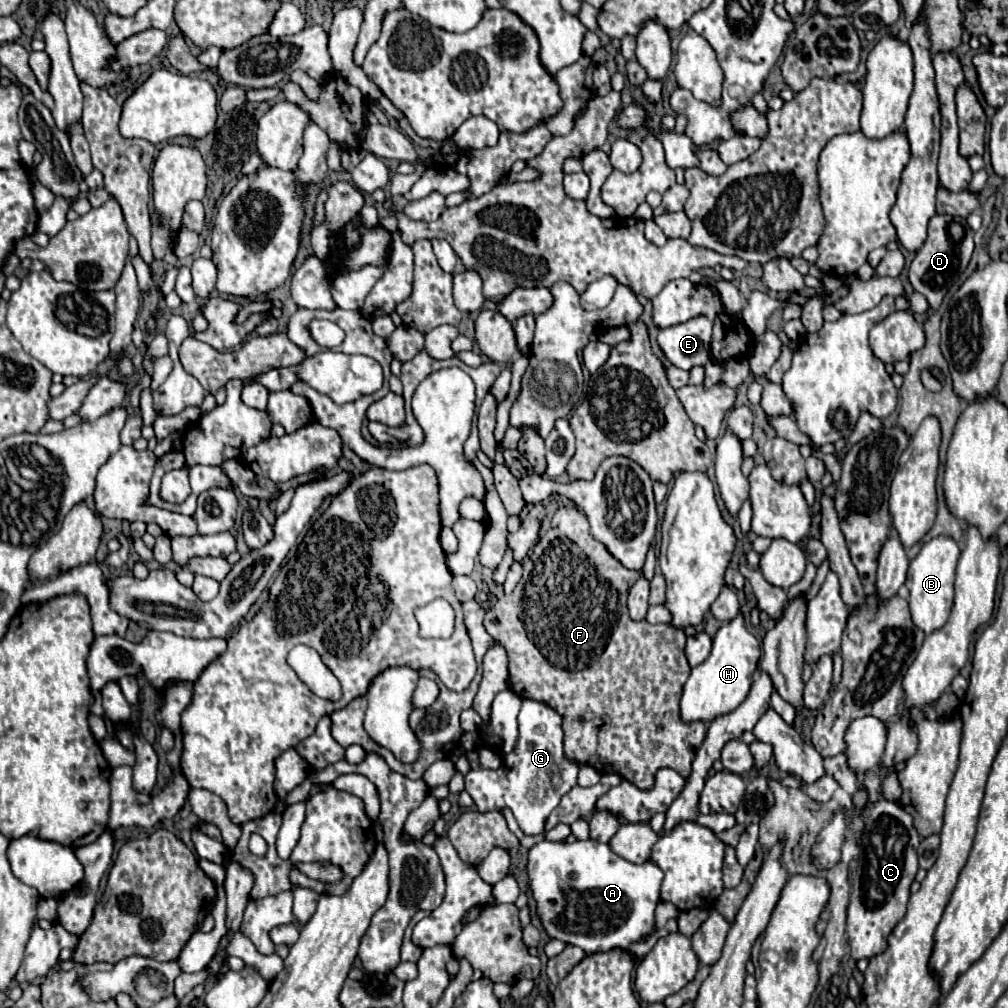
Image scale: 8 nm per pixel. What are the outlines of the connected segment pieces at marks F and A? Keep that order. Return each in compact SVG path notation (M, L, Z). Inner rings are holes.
M560 507L554 513L548 539L536 545L532 561L522 563L524 573L512 595L504 595L486 611L484 627L508 649L512 691L520 697L544 701L564 715L564 753L568 759L592 765L600 773L618 773L640 789L652 789L656 771L664 767L688 779L708 727L704 721L686 723L680 719L682 687L690 675L684 655L686 635L672 625L650 625L648 621L630 619L626 595L640 573L624 569L590 535L588 527L582 511Z
M594 839L574 841L574 843L540 841L528 853L528 875L538 905L538 915L546 933L552 939L578 945L588 955L616 947L628 949L632 941L642 941L654 929L654 909L660 901L660 885L664 873L652 861L646 861L642 865L630 863L620 855L616 855L608 843L600 843Z

